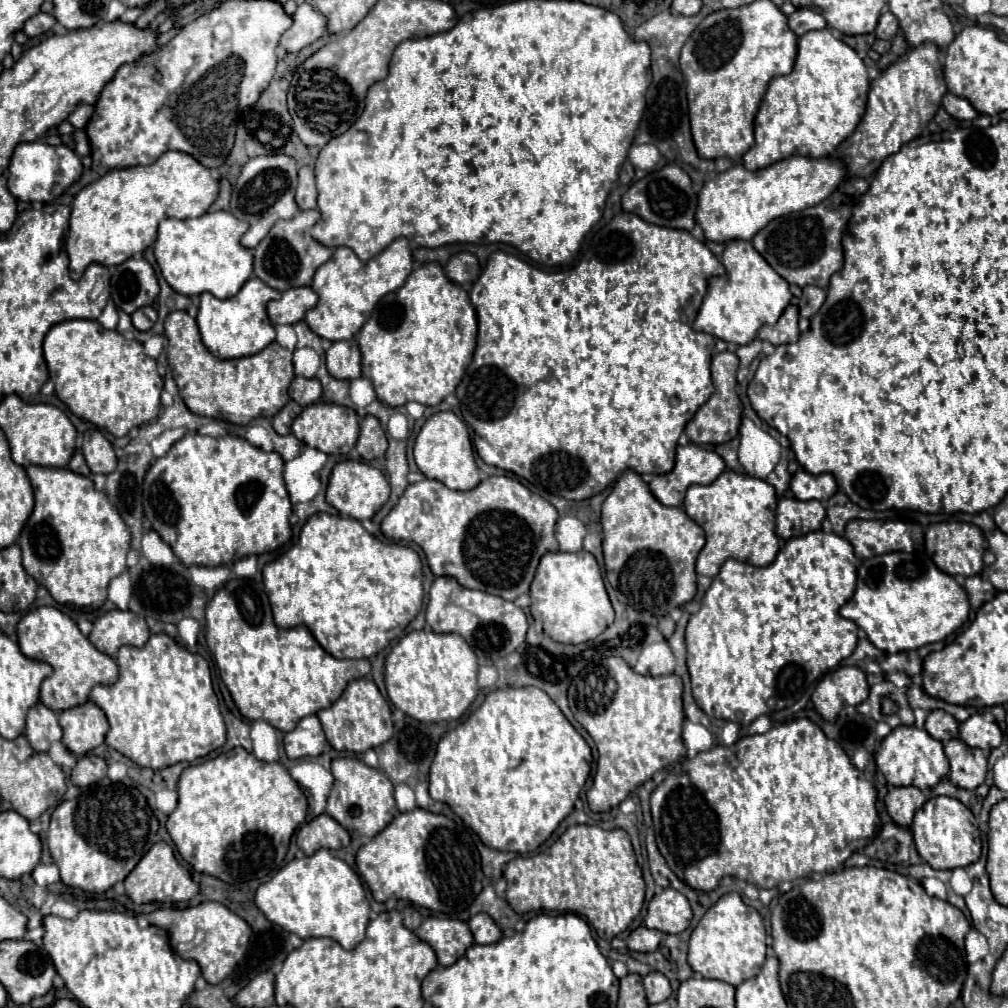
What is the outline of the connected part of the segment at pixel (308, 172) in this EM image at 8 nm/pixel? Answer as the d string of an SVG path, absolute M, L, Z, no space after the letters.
M302 166L298 170L298 188L296 188L296 204L300 210L316 208L316 182L314 182L314 170L310 166Z

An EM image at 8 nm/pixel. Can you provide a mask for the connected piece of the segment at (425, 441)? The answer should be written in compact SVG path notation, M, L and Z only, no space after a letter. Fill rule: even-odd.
M438 412L426 420L414 444L414 458L426 478L434 478L450 490L466 492L476 488L482 480L474 462L474 450L470 444L468 428L454 412Z

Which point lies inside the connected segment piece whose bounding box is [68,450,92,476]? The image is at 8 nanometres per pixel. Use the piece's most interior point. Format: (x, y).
(77, 464)

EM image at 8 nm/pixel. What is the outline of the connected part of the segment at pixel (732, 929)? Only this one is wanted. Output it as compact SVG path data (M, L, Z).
M740 894L722 896L698 922L690 936L688 964L702 978L722 980L738 986L748 978L754 978L766 960L766 930L762 916L746 906Z

